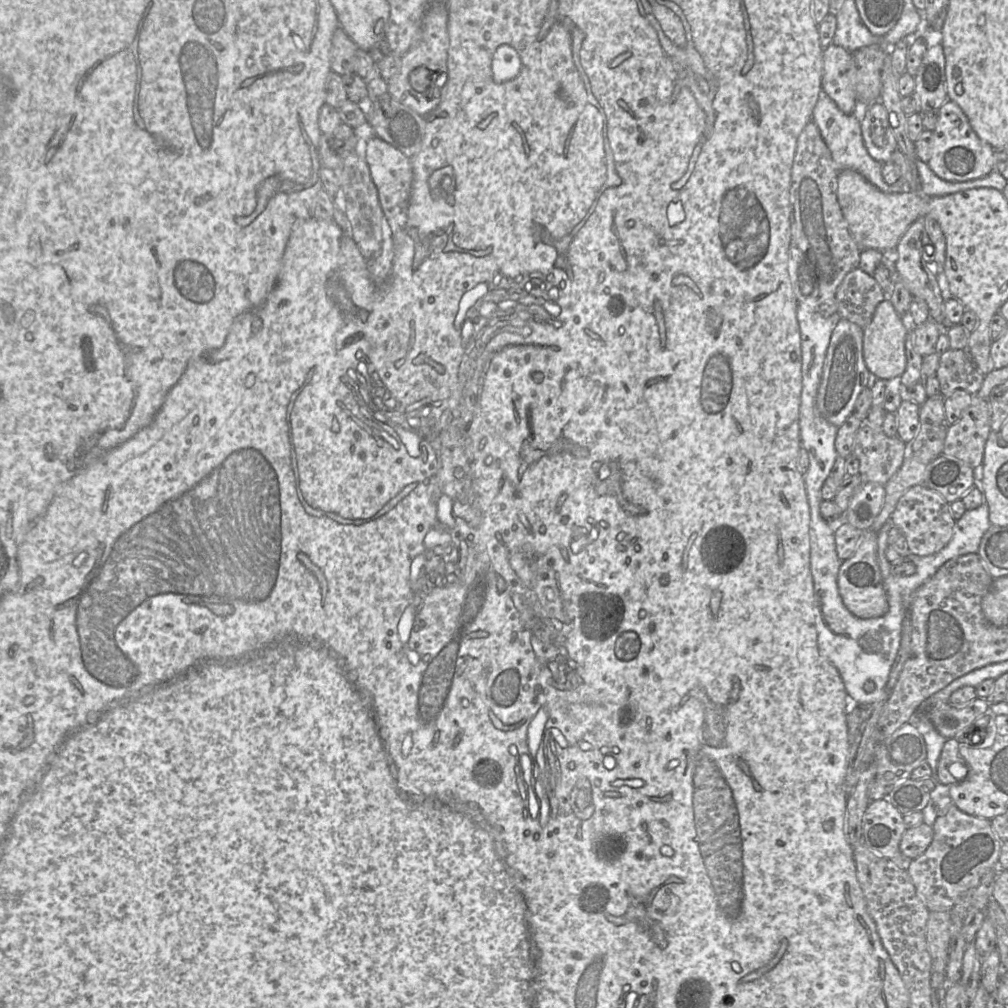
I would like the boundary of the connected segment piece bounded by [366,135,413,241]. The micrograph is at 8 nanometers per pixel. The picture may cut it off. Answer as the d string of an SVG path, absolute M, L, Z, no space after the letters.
M374 135L367 142L366 161L370 169L371 177L378 190L382 210L391 227L395 241L395 235L398 235L400 231L406 228L408 221L409 201L413 182L411 160L400 150L377 135Z

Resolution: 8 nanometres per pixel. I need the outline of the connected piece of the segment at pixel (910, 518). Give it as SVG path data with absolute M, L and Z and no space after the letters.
M923 484L911 487L899 499L889 521L903 533L908 549L917 556L928 556L942 550L951 540L956 523L950 503Z

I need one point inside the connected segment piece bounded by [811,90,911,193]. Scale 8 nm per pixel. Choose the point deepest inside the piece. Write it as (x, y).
(842, 134)

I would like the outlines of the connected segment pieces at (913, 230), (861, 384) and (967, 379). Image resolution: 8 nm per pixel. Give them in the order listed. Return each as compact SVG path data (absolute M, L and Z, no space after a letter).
M924 219L914 221L899 240L896 250L896 271L912 297L924 300L929 309L929 318L936 323L944 321L944 298L936 276L923 261L923 247L928 243Z
M838 319L830 338L816 395L819 414L839 428L854 412L855 402L860 393L866 387L871 388L874 378L863 357L863 329L846 319Z
M949 348L939 356L936 378L941 395L947 398L958 389L975 395L982 386L984 375L977 370L966 350Z

